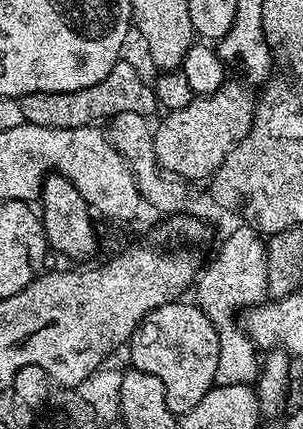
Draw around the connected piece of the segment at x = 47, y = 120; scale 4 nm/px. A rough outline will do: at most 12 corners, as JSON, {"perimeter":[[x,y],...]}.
{"perimeter":[[116,63],[98,85],[26,93],[24,122],[90,127],[127,111],[148,117],[155,90]]}

